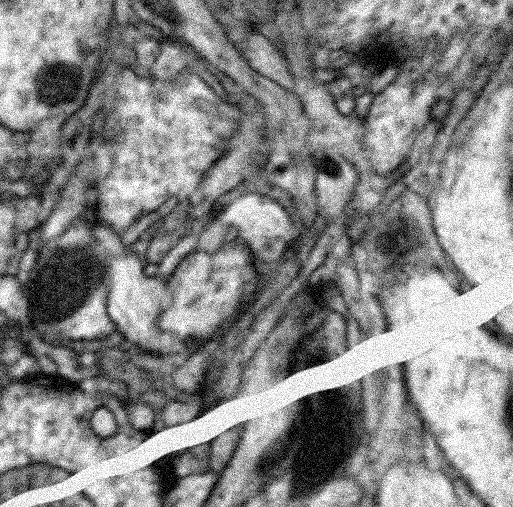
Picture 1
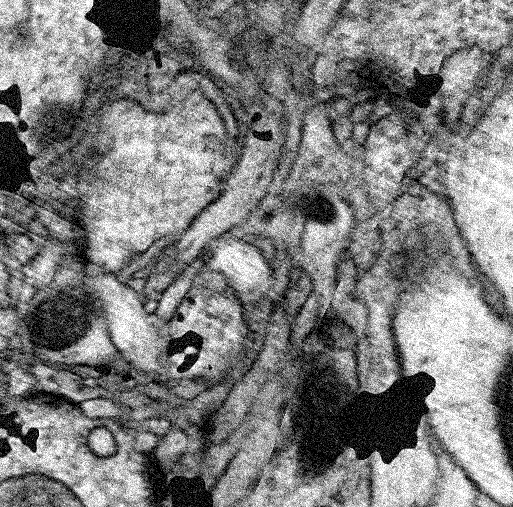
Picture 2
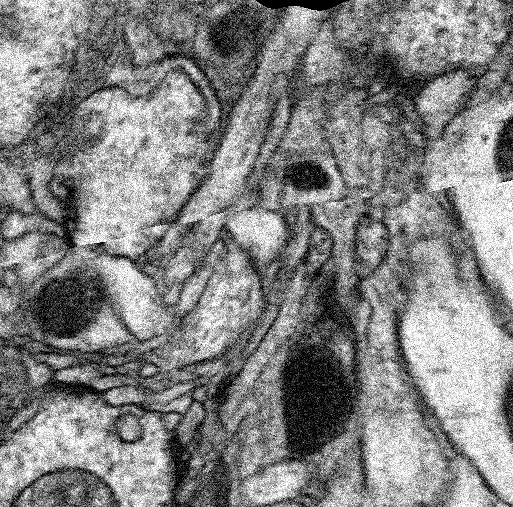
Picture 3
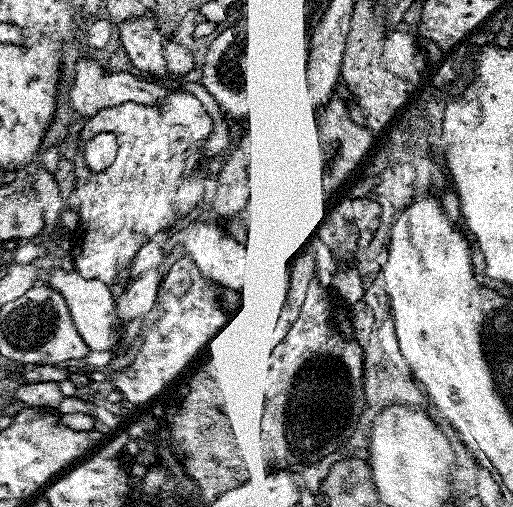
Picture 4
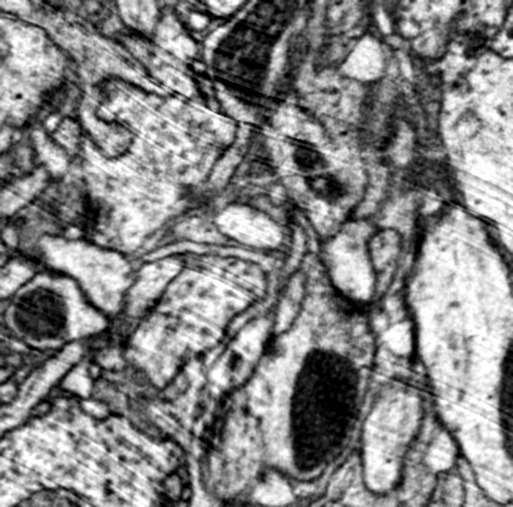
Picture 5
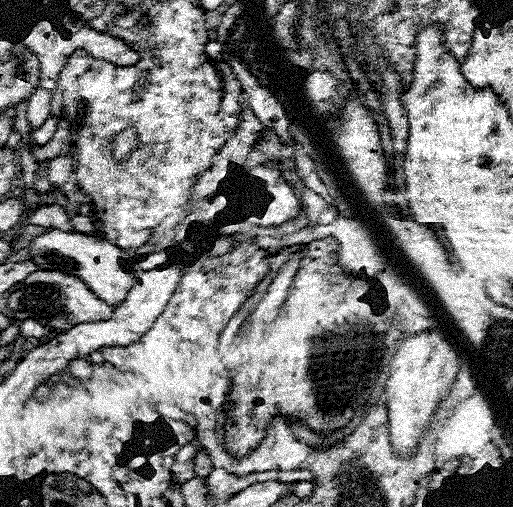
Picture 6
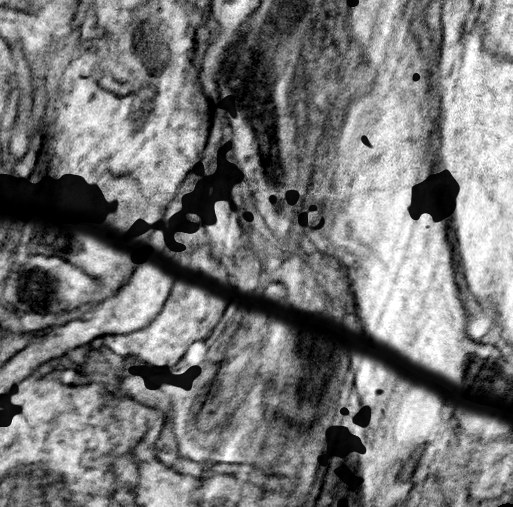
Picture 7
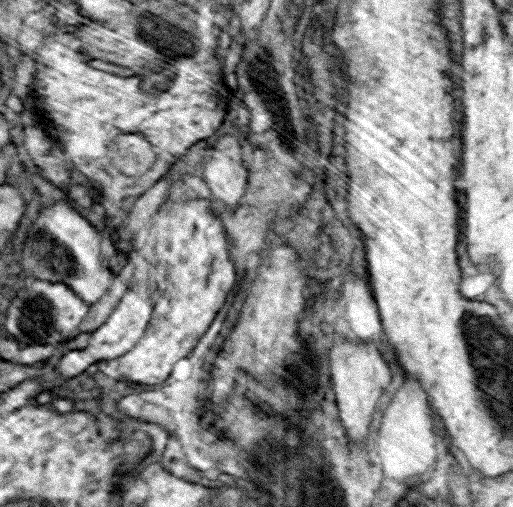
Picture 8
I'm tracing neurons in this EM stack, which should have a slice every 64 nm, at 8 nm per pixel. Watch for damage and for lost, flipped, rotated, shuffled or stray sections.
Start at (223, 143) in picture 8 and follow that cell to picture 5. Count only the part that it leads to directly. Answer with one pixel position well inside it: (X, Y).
(246, 225)

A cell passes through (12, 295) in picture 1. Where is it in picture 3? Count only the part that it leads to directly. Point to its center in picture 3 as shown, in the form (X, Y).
(0, 298)

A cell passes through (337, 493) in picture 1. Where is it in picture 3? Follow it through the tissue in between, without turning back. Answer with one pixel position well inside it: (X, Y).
(282, 484)

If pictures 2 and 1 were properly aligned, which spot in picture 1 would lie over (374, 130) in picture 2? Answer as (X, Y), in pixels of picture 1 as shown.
(378, 99)

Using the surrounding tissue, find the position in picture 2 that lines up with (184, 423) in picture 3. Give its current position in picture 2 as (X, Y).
(164, 448)

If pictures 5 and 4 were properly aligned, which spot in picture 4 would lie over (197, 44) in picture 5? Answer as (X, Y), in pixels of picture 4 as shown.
(197, 55)

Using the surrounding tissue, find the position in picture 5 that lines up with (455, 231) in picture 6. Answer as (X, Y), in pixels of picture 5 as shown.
(470, 181)

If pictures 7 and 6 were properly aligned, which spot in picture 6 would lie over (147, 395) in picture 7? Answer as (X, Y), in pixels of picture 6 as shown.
(169, 406)

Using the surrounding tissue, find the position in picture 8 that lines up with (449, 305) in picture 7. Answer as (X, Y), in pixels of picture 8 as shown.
(448, 269)

